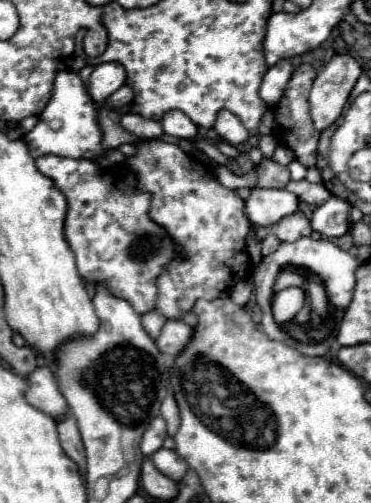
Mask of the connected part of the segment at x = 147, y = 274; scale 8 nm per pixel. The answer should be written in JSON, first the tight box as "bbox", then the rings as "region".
{"bbox":[35,157,175,315],"region":[[[37,157],[35,165],[67,199],[65,239],[77,257],[81,279],[103,285],[111,295],[127,299],[139,315],[151,311],[157,299],[155,281],[163,267],[175,259],[175,243],[147,215],[151,195],[111,177],[89,159]]]}

